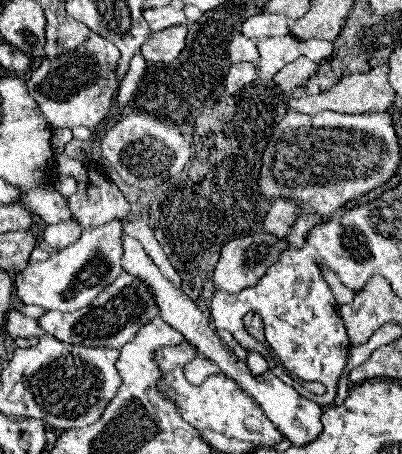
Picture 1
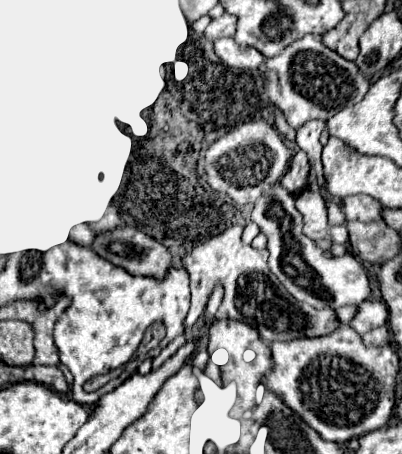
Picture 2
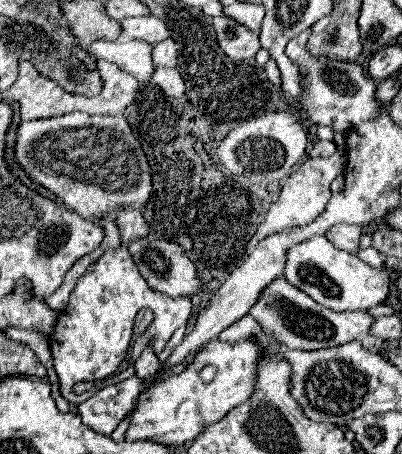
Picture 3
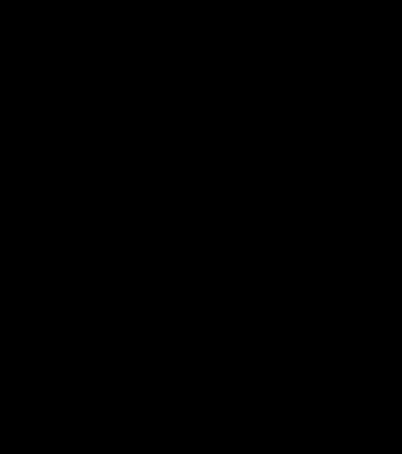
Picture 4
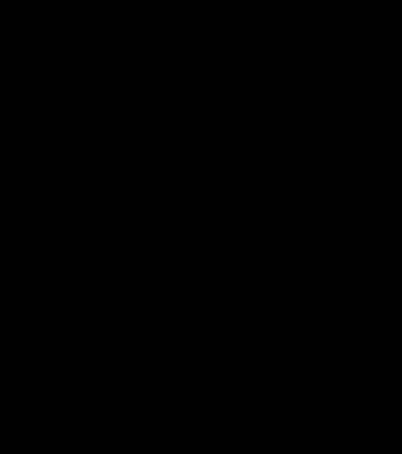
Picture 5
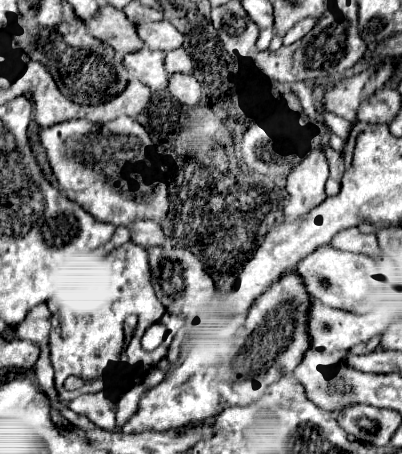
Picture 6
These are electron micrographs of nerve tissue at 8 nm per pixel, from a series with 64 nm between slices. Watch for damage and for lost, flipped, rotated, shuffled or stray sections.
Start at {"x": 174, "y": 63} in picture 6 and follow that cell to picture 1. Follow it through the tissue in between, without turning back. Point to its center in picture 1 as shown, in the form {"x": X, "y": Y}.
{"x": 240, "y": 50}

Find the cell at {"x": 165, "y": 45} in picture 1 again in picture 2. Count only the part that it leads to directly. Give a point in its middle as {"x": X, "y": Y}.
{"x": 237, "y": 57}

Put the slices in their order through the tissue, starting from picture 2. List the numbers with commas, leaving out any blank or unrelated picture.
2, 1, 3, 6

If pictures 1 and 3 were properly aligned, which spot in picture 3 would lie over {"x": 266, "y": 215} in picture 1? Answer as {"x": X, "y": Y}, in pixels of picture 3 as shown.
{"x": 135, "y": 215}

